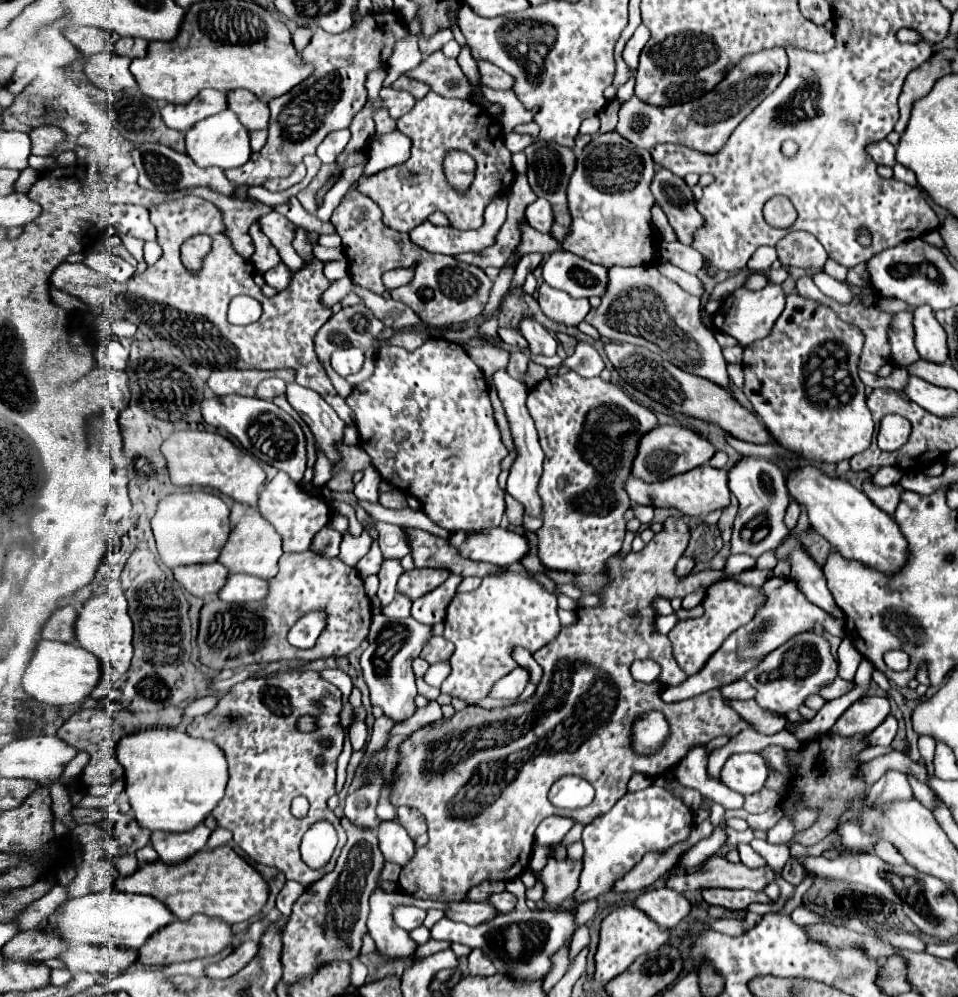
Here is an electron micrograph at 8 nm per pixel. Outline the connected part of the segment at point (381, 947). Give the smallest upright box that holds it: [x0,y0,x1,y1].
[367,886,449,960]

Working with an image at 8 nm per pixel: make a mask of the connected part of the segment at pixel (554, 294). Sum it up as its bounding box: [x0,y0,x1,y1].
[537,282,591,326]

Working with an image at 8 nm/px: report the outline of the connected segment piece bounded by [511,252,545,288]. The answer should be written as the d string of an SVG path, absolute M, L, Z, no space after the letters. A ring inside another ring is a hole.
M527 254L521 258L521 262L517 264L515 268L515 276L513 276L513 282L511 282L511 288L517 288L517 286L523 286L525 284L525 278L527 274L531 274L537 266L541 266L545 260L545 254Z

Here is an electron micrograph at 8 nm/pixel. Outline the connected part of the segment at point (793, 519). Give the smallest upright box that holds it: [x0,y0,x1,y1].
[785,502,801,530]

